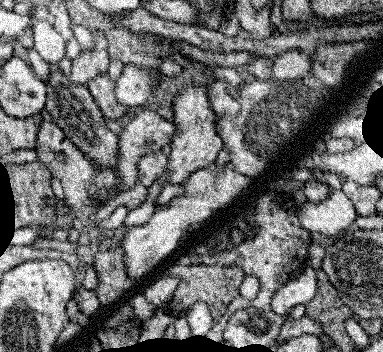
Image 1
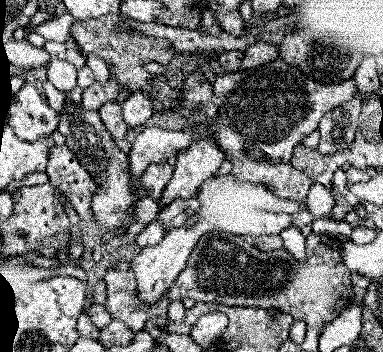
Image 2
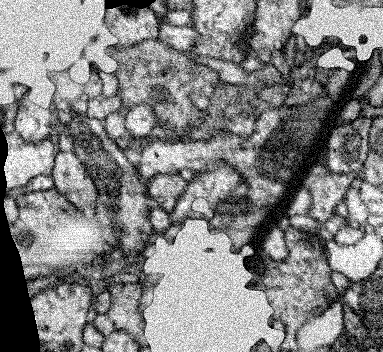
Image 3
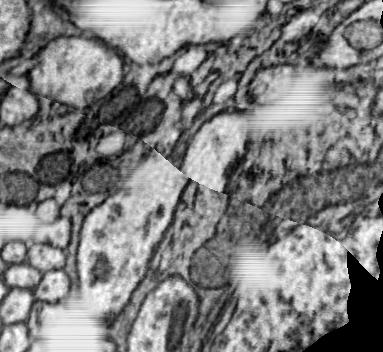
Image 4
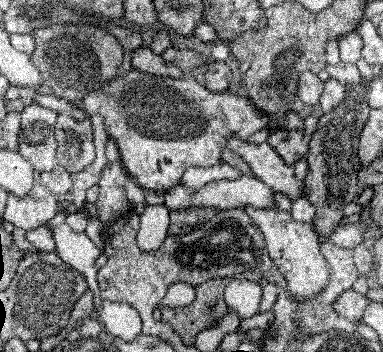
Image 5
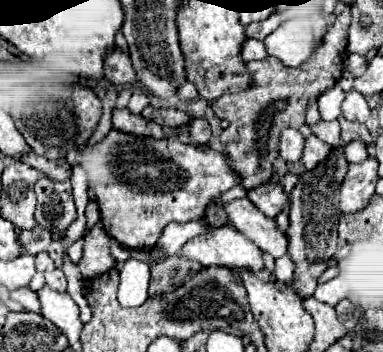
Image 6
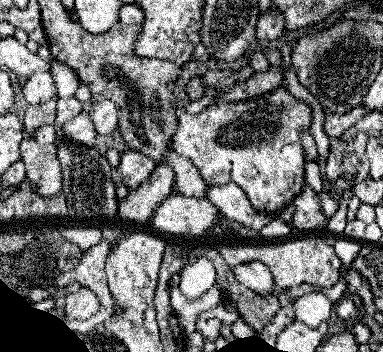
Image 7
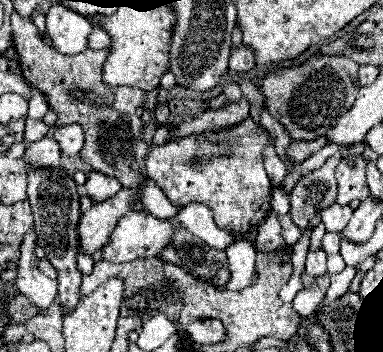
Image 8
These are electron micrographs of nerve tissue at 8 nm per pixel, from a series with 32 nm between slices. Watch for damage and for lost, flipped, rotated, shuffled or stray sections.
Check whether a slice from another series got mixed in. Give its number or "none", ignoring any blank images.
4

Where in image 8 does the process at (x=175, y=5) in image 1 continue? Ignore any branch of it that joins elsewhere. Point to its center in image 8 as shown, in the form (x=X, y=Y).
(x=98, y=40)

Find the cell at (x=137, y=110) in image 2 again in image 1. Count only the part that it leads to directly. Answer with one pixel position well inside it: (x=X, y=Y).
(x=135, y=88)

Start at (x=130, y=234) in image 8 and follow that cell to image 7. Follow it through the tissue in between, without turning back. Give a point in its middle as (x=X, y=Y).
(x=177, y=219)

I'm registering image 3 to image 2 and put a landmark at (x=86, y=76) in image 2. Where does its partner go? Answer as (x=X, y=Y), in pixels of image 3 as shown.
(x=94, y=82)

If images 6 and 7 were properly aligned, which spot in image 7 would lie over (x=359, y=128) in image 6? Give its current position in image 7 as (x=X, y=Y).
(x=37, y=106)

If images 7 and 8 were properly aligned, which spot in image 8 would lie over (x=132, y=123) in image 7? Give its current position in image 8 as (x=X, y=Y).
(x=100, y=145)

